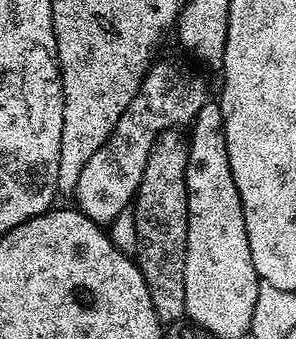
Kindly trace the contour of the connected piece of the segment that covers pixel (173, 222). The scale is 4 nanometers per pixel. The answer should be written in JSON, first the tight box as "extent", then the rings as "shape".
{"extent":[133,129,189,323],"shape":[[[179,129],[165,131],[156,141],[145,163],[139,190],[135,192],[133,214],[137,245],[133,260],[149,287],[153,311],[164,323],[185,317],[185,251],[187,250],[187,192],[185,167],[189,159],[189,141]]]}

